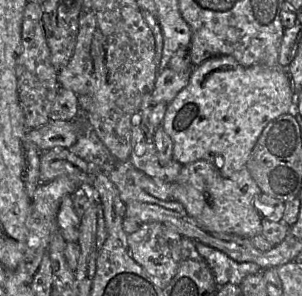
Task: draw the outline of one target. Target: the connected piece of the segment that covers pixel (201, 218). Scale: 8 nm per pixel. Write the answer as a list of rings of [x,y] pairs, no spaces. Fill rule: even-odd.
[[[198,160],[183,165],[178,178],[172,184],[174,201],[180,202],[187,214],[205,229],[247,238],[262,233],[262,218],[254,207],[254,199],[262,191],[246,166],[227,178],[210,162]]]

